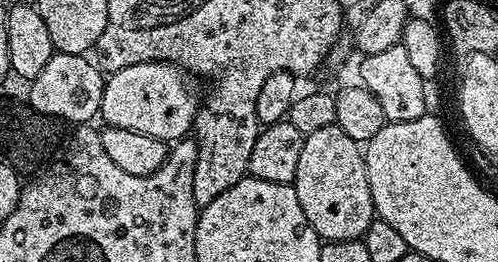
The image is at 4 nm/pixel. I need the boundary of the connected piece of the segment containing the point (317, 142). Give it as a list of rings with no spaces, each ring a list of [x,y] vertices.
[[[336,125],[328,129],[319,129],[318,132],[306,136],[304,149],[300,149],[300,162],[296,164],[296,177],[292,186],[296,189],[296,197],[300,200],[300,209],[304,209],[304,217],[308,217],[308,225],[312,225],[312,229],[323,241],[335,243],[361,239],[368,225],[372,225],[376,217],[363,148],[352,137],[348,137],[344,129]]]

